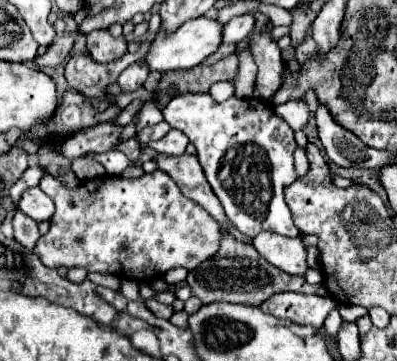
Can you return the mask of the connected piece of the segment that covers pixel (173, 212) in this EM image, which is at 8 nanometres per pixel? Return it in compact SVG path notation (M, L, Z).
M160 169L138 179L88 179L76 189L64 187L46 173L38 187L54 201L56 213L50 219L50 231L38 239L34 253L52 269L60 265L84 267L100 273L122 273L120 277L144 283L176 267L192 271L216 255L220 247L220 225L186 199L170 175Z

